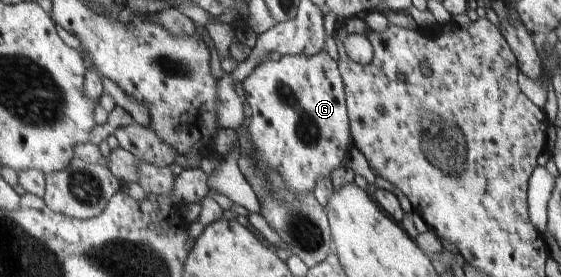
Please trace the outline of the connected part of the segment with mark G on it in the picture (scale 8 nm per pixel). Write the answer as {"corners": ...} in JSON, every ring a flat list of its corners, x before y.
{"corners":[[326,50,312,56,289,53,278,61,263,62,243,81,243,87,244,99,252,109,247,128,252,135,252,154,258,170,279,170,288,186,296,192,314,193,321,179,329,178,338,167,345,167,344,161,348,160,349,147,353,144,346,85,338,61]]}

